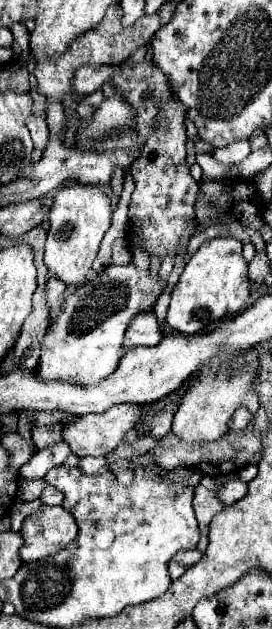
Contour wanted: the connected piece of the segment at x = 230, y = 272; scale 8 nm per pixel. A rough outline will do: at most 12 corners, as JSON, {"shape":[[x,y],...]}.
{"shape":[[214,237],[186,263],[166,323],[194,335],[250,295],[242,243]]}

